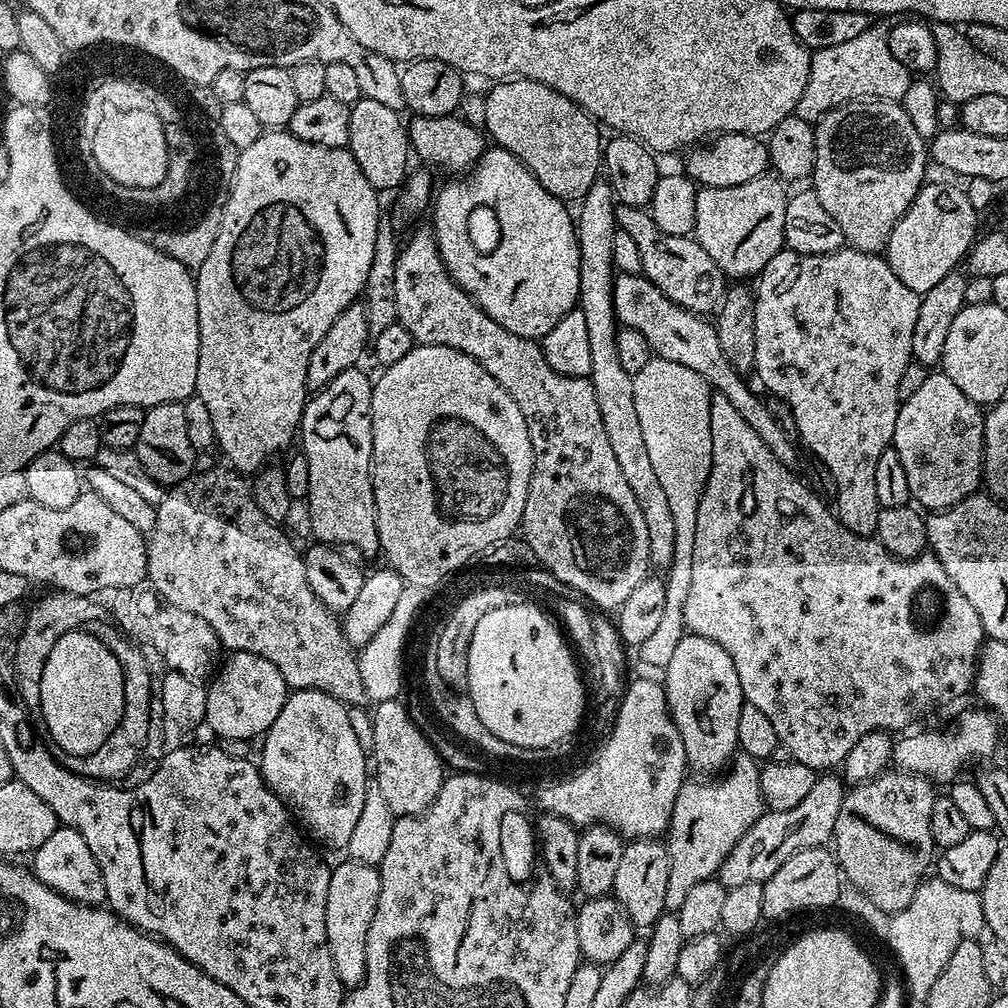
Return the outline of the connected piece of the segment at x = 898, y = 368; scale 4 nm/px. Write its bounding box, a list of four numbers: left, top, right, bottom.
[754,246,920,536]

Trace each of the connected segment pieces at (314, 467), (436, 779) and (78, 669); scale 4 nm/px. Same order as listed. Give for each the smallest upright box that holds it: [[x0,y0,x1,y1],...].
[[298,366,380,557],[370,698,446,817],[39,630,124,755]]

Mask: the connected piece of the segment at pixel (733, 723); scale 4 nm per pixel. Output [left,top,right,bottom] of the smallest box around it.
[662,634,746,774]

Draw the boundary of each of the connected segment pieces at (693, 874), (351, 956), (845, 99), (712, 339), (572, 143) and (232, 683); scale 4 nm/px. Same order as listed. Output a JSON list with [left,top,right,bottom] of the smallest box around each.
[[664,754,764,914],[326,858,380,989],[794,26,913,122],[612,274,796,469],[484,78,602,202],[204,652,290,741]]

